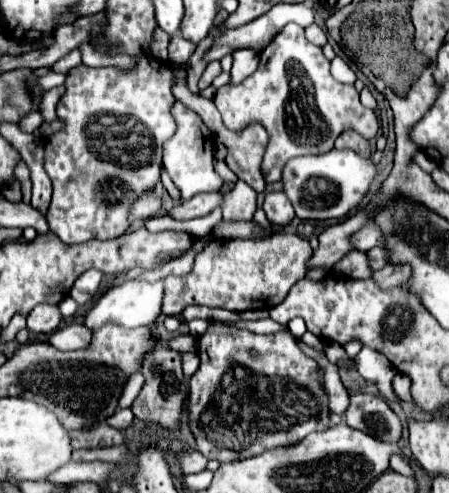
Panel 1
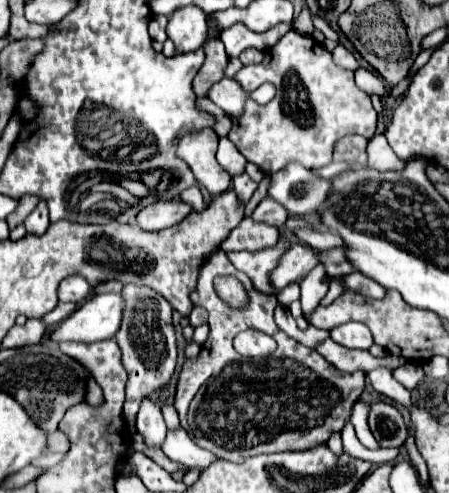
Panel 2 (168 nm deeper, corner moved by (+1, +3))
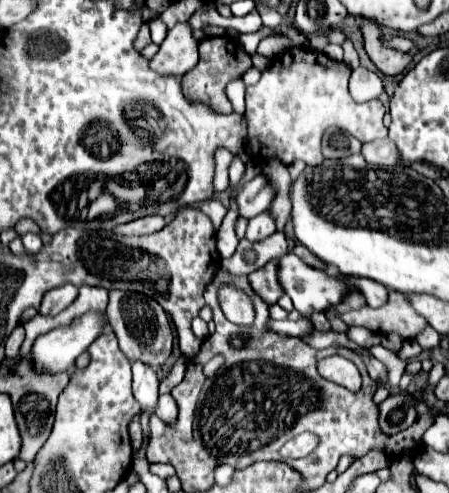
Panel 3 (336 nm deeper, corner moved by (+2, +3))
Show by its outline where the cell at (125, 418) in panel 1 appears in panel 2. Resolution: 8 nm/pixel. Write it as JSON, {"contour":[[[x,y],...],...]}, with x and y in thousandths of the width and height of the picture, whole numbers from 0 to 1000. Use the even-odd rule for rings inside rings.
{"contour":[[[207,767],[196,769],[192,813],[205,824],[223,822],[232,813],[227,789]]]}

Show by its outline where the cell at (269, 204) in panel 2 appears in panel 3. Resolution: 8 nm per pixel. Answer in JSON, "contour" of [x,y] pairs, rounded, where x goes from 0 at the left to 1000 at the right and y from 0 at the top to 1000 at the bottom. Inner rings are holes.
{"contour":[[[586,428],[581,436],[555,444],[555,460],[550,460],[546,485],[550,489],[586,489],[608,473],[612,473],[612,448],[595,428]]]}

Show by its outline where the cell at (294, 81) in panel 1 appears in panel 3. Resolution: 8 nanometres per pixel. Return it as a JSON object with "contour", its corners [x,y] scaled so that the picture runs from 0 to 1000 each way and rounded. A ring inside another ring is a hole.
{"contour":[[[653,95],[644,103],[630,103],[621,116],[612,116],[608,136],[586,144],[572,172],[550,181],[550,249],[555,249],[555,274],[550,274],[550,298],[563,310],[568,323],[621,323],[635,335],[648,335],[653,327],[679,327],[684,335],[715,335],[715,278],[728,258],[755,258],[786,278],[795,278],[804,290],[835,286],[862,278],[862,258],[853,254],[857,217],[844,201],[831,201],[813,209],[786,205],[786,197],[773,185],[782,140],[768,128],[751,128],[733,120],[728,112],[697,103],[688,95]]]}

